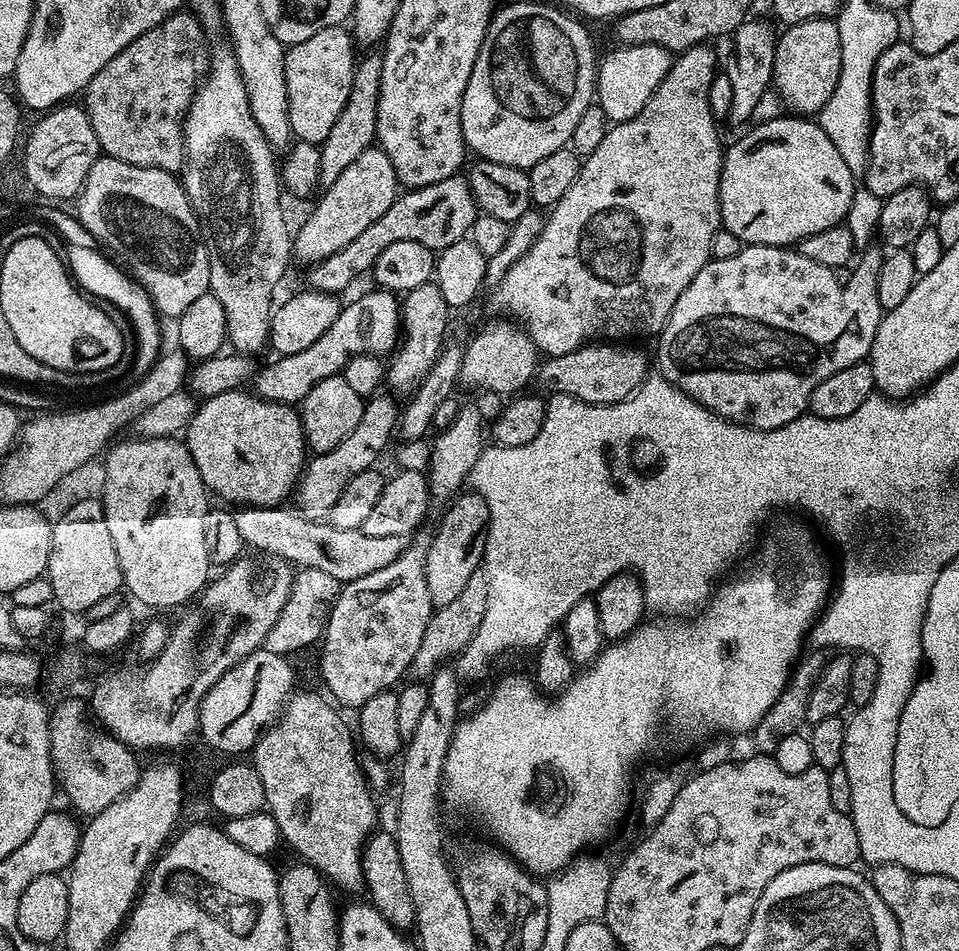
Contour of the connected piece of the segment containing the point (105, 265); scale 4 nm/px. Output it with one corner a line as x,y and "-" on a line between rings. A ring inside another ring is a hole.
72,244
67,249
66,257
70,275
84,292
89,292
98,298
106,298
106,302
125,312
125,316
132,324
135,332
136,361
133,362
132,368
136,371
137,377
144,376
156,365
156,361
162,352
162,347
160,348
161,317
153,306
148,291
137,284
135,279
119,263
116,263
117,265
111,264
107,260
109,257
103,251
100,252
95,252
94,249
87,248
84,244
74,246

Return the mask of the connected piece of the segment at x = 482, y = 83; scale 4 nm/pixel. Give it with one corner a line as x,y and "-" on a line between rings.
508,4
499,9
492,17
492,23
488,25
488,33
486,38
482,42
482,50
478,50
478,58
474,62
474,70
470,74
470,82
466,86
466,94
462,98
462,134
464,135
464,142
469,153
477,152
475,155
481,160
489,160
490,162
498,162
499,164
505,164
506,166
514,166
515,168
523,168
525,170
533,168
538,162
542,162
542,158
546,158
549,154
554,154
554,150
565,147
571,141
574,134
574,126
578,126
578,118
582,118
582,110
586,110
589,104
593,103
594,93
596,90
596,73
598,71
598,55
592,49
592,40
588,37
588,32
579,24
581,21
577,19
575,15
569,14
567,11
561,10
559,7
551,8
548,4

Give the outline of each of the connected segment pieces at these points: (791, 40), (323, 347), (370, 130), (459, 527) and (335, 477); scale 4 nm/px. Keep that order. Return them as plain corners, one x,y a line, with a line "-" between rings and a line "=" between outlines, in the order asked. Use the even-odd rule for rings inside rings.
835,19
789,24
779,33
774,54
774,91
793,113
815,117
838,83
840,50
-
784,31
784,32
783,32
=
375,291
349,304
345,303
338,318
334,318
330,325
330,330
326,330
318,342
306,346
306,350
298,350
298,354
276,356
273,364
265,368
263,365
254,377
255,395
264,400
296,406
306,398
306,394
310,394
314,386
318,386
318,382
322,382
322,378
341,375
352,357
387,357
397,347
402,335
402,304
395,292
=
380,54
359,57
356,73
352,79
350,98
346,102
342,114
338,114
338,122
334,122
330,134
326,134
324,143
319,145
321,185
327,186
338,182
338,174
342,174
342,170
346,170
346,166
350,166
350,162
354,162
354,158
358,158
358,154
373,147
376,140
383,62
383,55
=
475,490
461,491
445,508
448,509
440,520
440,529
430,539
424,563
426,590
430,590
433,609
448,605
466,586
470,574
481,571
490,530
490,506
=
377,394
367,397
362,418
358,421
358,427
342,441
339,446
334,446
321,456
313,455
305,463
304,471
300,473
299,481
294,489
295,507
305,520
324,520
328,511
342,498
346,486
350,486
355,476
362,474
362,470
373,467
376,459
384,452
392,432
397,431
398,421
402,411
401,405
391,400
391,395

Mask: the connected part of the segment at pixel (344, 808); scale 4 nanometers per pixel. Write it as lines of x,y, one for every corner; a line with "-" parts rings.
293,691
279,720
260,733
255,748
251,749
250,760
258,770
258,778
262,778
266,811
274,818
274,822
278,822
281,841
285,845
289,844
300,855
297,857
303,863
318,869
321,876
337,889
340,887
348,892
359,893
364,886
362,850
377,827
376,804
372,801
374,792
364,779
361,761
356,761
357,745
353,733
350,728
348,733
347,726
335,712
337,709
321,696
316,692

